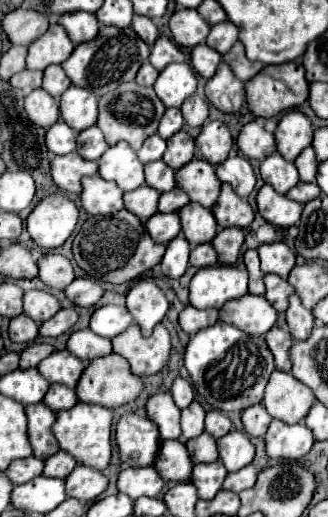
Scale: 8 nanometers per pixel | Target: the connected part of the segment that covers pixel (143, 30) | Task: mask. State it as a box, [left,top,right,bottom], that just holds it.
[132,16,158,46]

